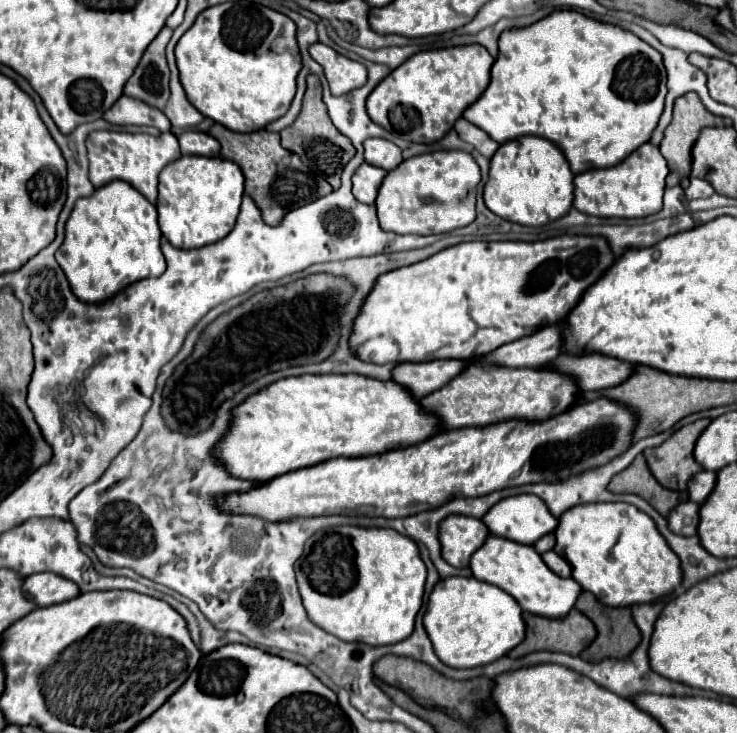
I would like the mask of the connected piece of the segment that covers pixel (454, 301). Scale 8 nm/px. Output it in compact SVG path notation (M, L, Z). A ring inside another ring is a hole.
M559 235L559 237L551 237L545 241L533 241L533 243L523 243L523 241L459 243L459 245L453 245L453 247L447 247L447 249L435 253L433 257L429 257L425 261L395 269L395 271L379 277L379 285L375 285L375 289L371 291L371 295L367 297L367 301L363 305L363 311L355 319L355 329L351 335L351 349L355 351L357 357L363 357L363 361L379 363L379 365L391 363L391 361L405 363L405 361L431 361L431 359L475 359L475 357L481 357L481 355L487 355L487 353L499 349L505 343L511 343L511 341L517 341L525 335L531 335L545 325L555 325L555 323L563 321L569 315L569 311L579 303L585 289L591 287L613 263L615 263L615 255L609 247L609 241L605 237L595 237L595 235L589 235L589 237L587 235Z

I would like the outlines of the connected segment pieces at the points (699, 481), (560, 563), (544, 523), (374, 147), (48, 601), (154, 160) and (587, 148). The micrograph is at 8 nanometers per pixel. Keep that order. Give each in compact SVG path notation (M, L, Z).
M713 471L697 473L689 481L689 499L695 503L703 503L715 487L715 479L717 479L717 473L713 473Z
M547 551L547 553L543 553L541 557L543 557L545 565L547 565L553 573L557 573L559 577L571 577L571 567L569 567L567 561L565 561L563 557L559 557L555 551Z
M513 495L493 505L481 519L489 533L533 545L545 533L553 533L557 519L537 495Z
M381 137L367 139L363 147L365 147L365 161L371 165L379 165L385 171L395 169L403 161L401 149L387 139L381 139Z
M33 573L33 575L29 575L25 585L23 585L23 591L31 601L37 601L39 607L57 605L57 603L69 601L81 593L77 583L73 583L71 579L59 577L57 573Z
M93 131L85 143L87 143L87 153L89 153L89 181L95 187L105 185L107 181L121 179L133 185L151 203L155 203L157 199L159 171L181 155L177 137L173 133L161 133L159 137L153 137L153 135L143 135L143 133Z
M553 11L527 25L507 29L499 37L499 55L491 67L491 79L479 101L463 113L491 139L505 143L519 135L537 135L557 143L567 157L571 171L583 173L595 167L613 167L649 141L663 113L667 95L667 73L661 53L631 31L601 23L577 11Z

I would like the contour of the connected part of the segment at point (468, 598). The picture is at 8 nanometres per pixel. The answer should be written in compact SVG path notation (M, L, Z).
M445 577L433 587L423 625L431 637L435 655L455 669L487 665L509 653L525 637L519 603L503 589L477 581L475 577Z

